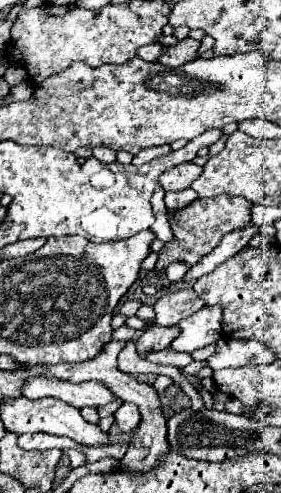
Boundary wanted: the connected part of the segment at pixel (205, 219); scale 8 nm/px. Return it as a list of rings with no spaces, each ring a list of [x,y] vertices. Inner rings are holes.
[[[220,194],[216,198],[198,198],[196,202],[180,208],[180,210],[168,210],[168,220],[170,220],[174,240],[166,242],[164,248],[158,252],[158,260],[154,266],[156,272],[166,270],[168,264],[172,264],[172,262],[184,262],[188,266],[194,266],[196,262],[200,262],[202,256],[212,252],[220,244],[224,234],[228,234],[230,230],[236,230],[236,228],[250,226],[252,212],[250,212],[250,202],[246,202],[244,198]]]

